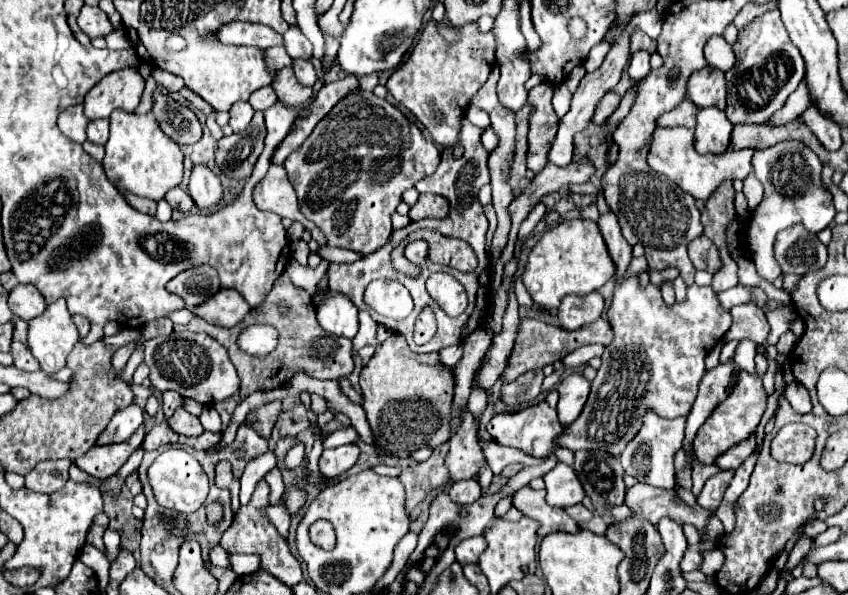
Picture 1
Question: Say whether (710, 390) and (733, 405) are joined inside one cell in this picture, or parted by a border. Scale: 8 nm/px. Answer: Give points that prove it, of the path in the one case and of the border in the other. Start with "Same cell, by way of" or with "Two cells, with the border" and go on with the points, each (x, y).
Two cells, with the border (693, 447), (694, 438), (700, 426), (705, 424), (714, 408), (717, 408), (718, 404), (729, 396), (731, 387), (735, 382), (735, 373), (738, 370)

